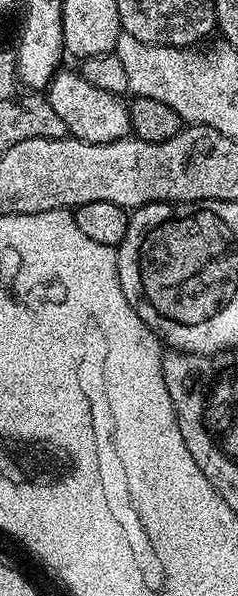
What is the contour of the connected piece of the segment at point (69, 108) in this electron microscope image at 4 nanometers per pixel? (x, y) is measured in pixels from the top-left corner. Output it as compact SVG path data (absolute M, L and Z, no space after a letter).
M59 69L51 78L48 97L52 104L52 112L64 120L64 128L71 138L79 138L88 144L108 144L131 133L130 107L121 97L112 92L104 92L104 88L96 88L96 84L88 84L77 69Z

